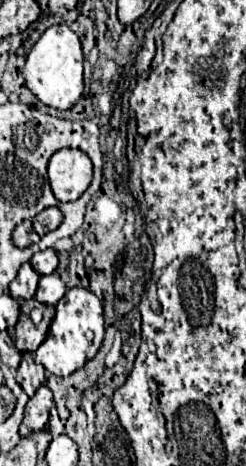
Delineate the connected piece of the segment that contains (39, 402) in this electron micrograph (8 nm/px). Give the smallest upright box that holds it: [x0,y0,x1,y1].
[20,386,52,438]

